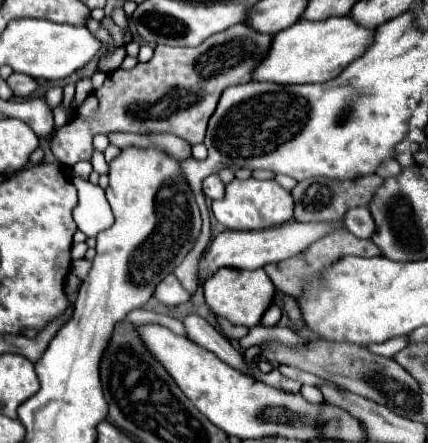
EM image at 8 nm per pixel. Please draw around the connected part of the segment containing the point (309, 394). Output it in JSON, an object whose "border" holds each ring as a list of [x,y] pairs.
{"border":[[[302,385],[302,397],[306,401],[310,401],[310,403],[322,403],[324,401],[320,389],[318,387],[312,387],[312,385]]]}

